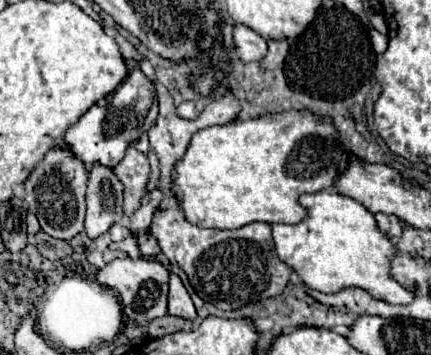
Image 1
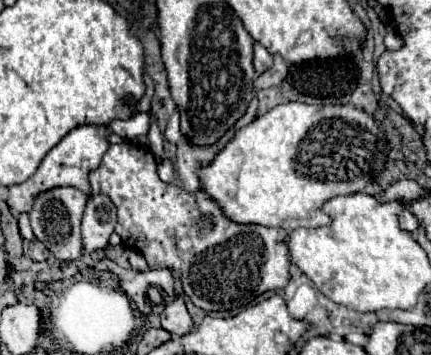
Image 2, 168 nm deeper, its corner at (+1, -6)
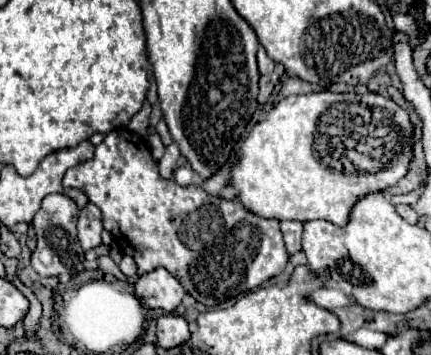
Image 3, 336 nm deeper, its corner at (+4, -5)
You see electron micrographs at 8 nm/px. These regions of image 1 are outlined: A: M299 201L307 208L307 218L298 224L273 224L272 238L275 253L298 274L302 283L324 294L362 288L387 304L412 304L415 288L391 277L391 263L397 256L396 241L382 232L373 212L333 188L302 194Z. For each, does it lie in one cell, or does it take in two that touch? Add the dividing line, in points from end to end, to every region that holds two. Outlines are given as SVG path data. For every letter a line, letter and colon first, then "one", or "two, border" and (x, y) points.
A: one

